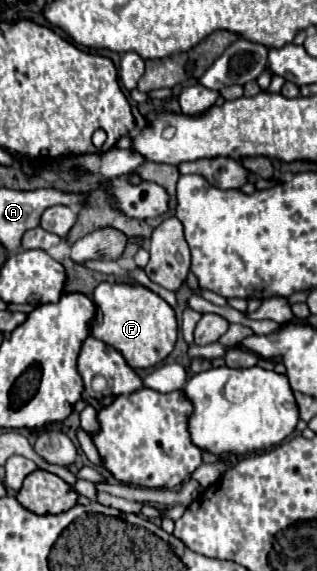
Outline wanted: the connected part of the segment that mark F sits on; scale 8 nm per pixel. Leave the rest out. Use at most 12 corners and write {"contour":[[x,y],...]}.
{"contour":[[101,282],[91,336],[131,368],[171,354],[177,318],[141,284]]}

